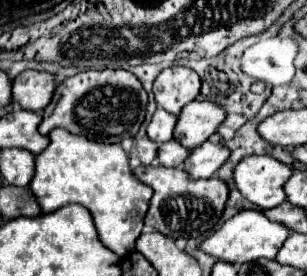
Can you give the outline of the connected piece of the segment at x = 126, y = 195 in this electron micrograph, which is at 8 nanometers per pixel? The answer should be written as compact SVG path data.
M62 128L52 130L48 138L50 144L40 154L34 156L34 176L30 180L30 190L36 202L40 204L42 212L48 214L66 204L80 204L92 214L98 238L108 250L112 250L118 256L126 256L128 252L134 252L134 242L142 234L144 216L148 210L148 202L152 198L152 190L134 178L128 166L128 154L120 148L120 144L96 144L84 136L72 136Z

